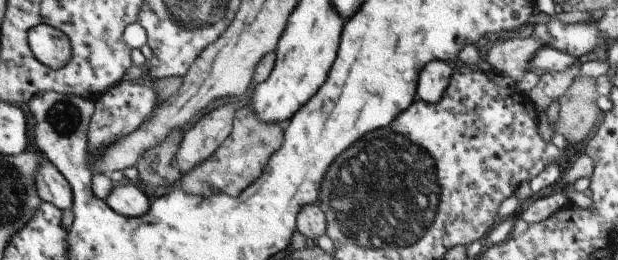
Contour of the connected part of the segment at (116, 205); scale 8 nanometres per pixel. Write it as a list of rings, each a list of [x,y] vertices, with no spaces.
[[[123,181],[116,183],[112,194],[107,198],[117,213],[133,219],[144,216],[150,210],[150,198],[138,183]]]

